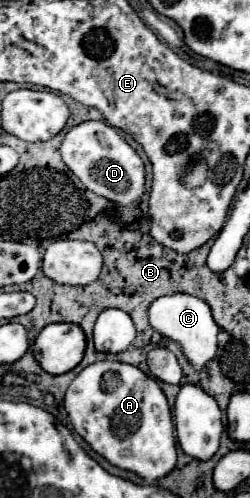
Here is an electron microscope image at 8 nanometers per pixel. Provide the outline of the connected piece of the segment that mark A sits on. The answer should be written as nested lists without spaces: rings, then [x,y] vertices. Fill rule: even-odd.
[[[97,362],[87,366],[67,388],[65,410],[73,430],[107,462],[135,472],[147,482],[165,478],[177,464],[173,420],[157,380],[131,364]]]

